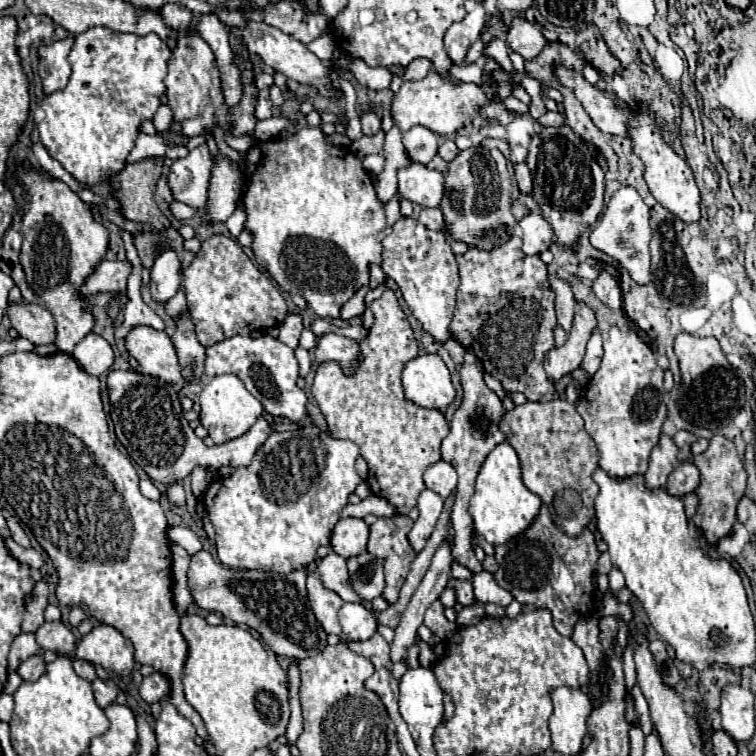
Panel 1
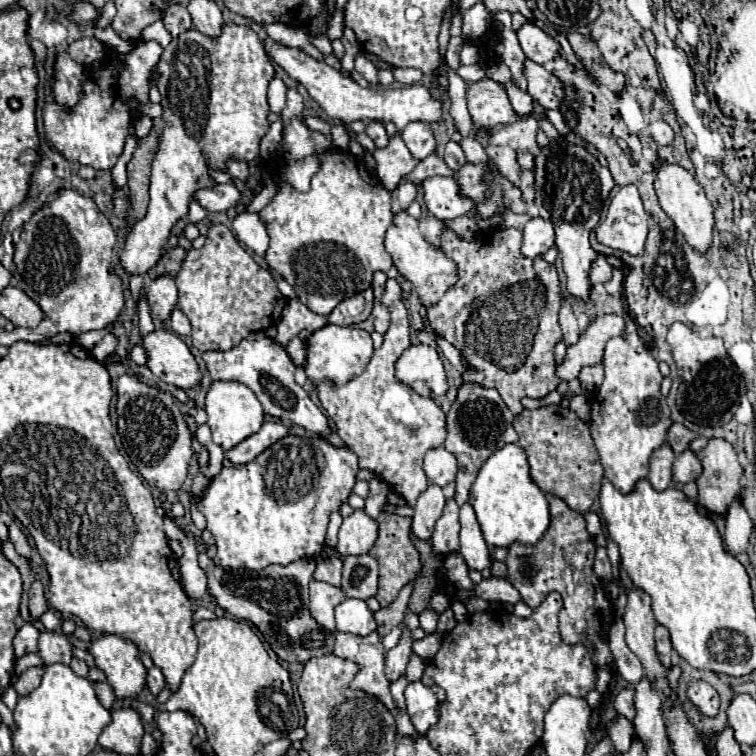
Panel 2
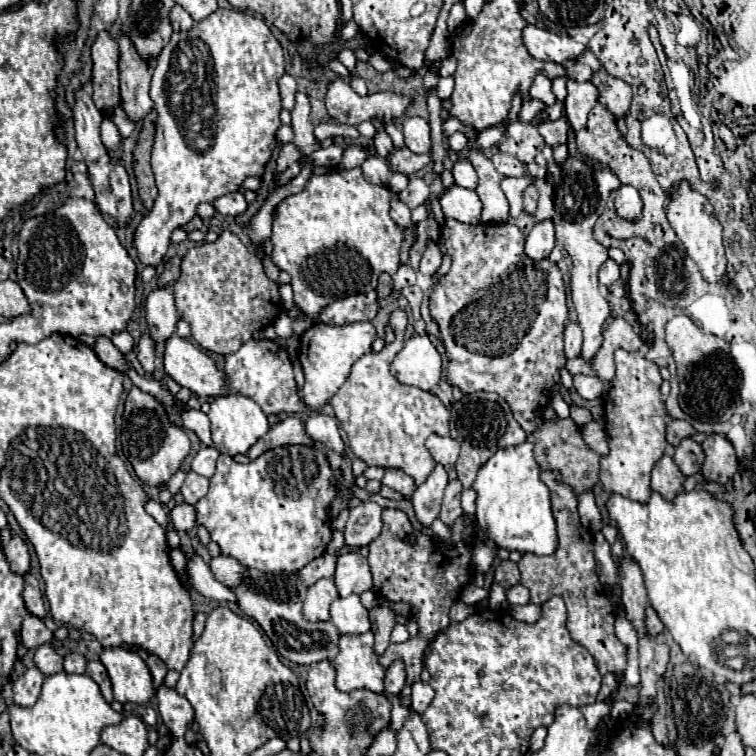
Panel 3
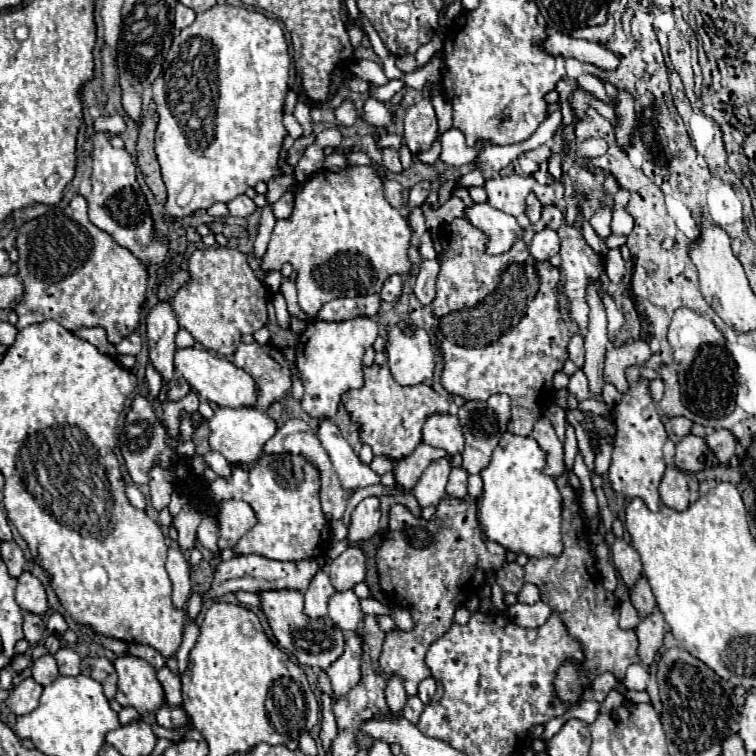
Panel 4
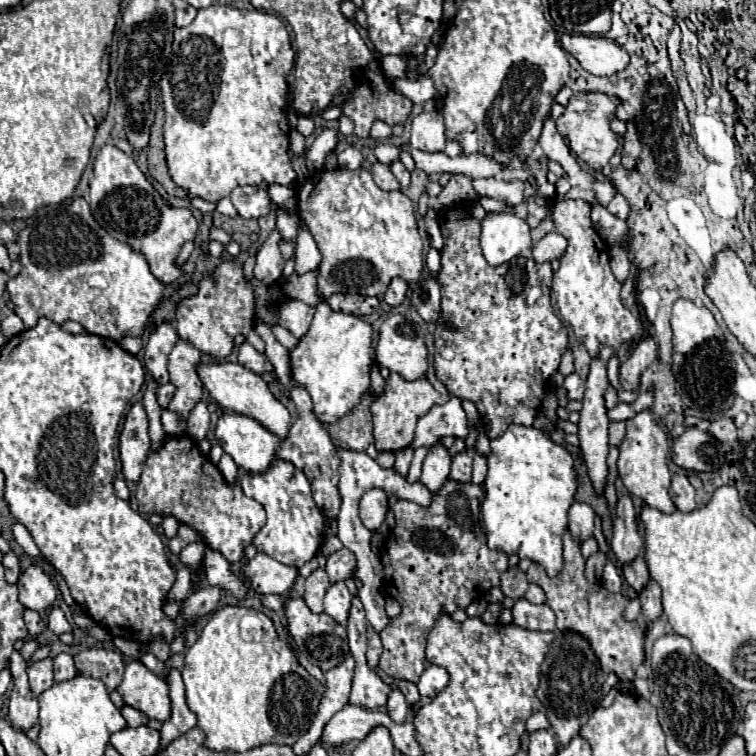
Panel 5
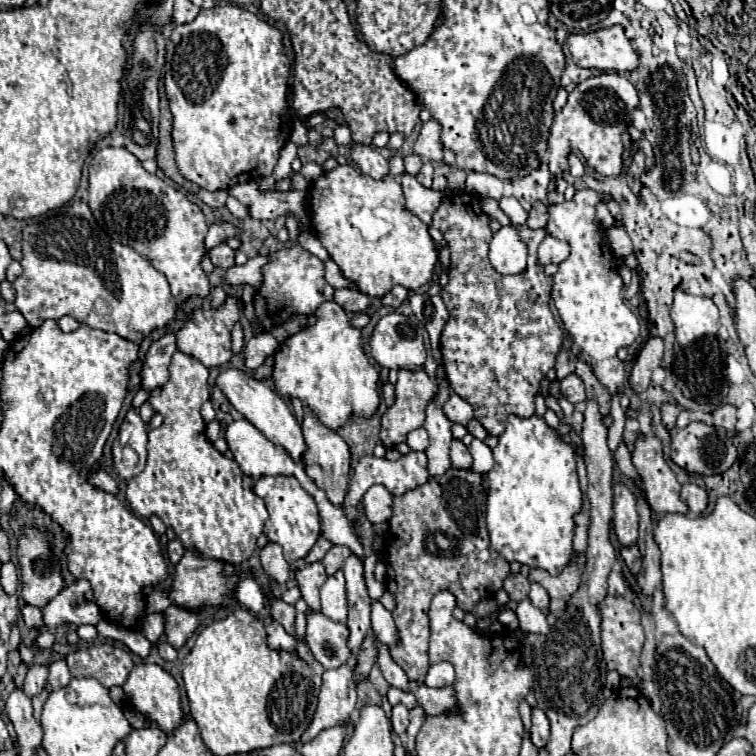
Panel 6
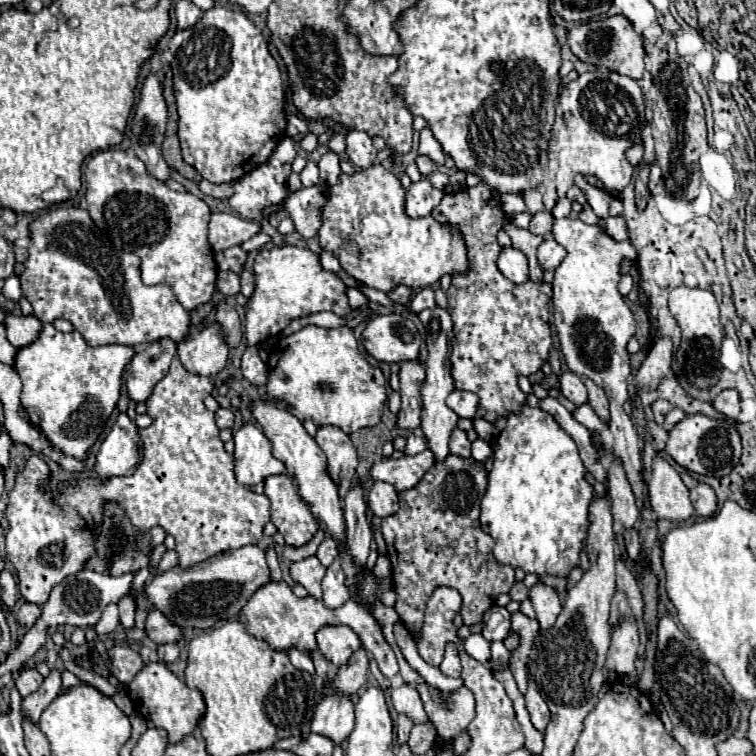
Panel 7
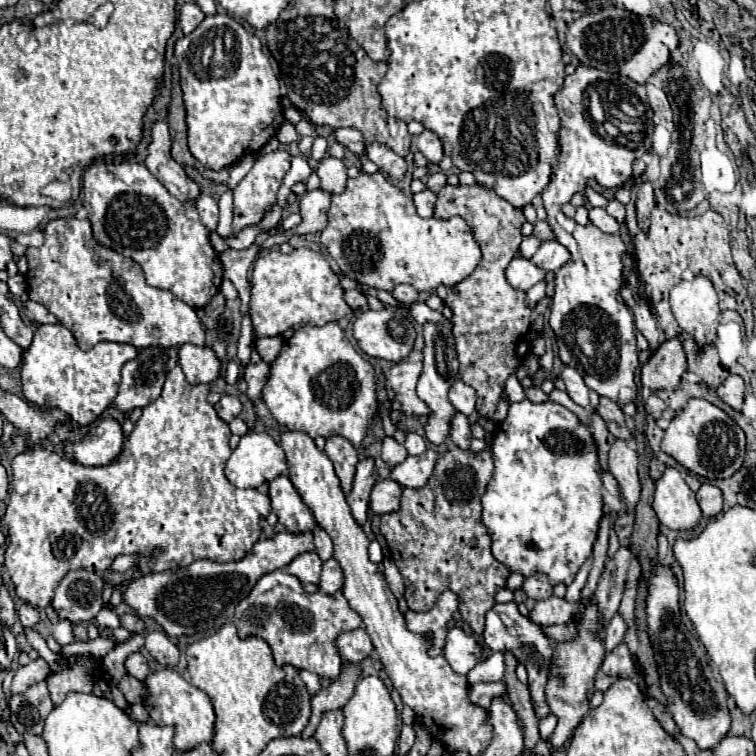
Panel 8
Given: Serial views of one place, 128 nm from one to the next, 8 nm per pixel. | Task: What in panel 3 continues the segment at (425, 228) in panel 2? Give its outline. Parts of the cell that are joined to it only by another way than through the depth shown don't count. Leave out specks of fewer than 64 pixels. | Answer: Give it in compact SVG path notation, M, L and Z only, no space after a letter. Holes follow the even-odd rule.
M428 244L426 246L426 252L420 260L420 272L426 274L426 276L434 276L436 270L440 268L442 264L442 254L440 254L440 248L436 244Z

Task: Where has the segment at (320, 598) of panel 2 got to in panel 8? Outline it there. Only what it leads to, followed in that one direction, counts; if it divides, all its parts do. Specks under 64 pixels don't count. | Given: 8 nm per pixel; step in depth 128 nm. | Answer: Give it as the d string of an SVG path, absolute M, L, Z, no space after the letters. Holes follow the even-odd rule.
M304 552L296 556L286 570L294 574L302 584L318 584L320 582L320 570L322 570L322 560L318 558L316 552Z

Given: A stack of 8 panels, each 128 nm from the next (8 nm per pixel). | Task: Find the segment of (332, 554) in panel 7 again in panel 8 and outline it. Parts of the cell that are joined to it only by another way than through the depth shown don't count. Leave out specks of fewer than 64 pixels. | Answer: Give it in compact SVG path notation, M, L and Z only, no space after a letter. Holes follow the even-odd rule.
M316 526L312 530L312 536L314 536L314 546L316 546L316 554L320 556L320 560L328 560L334 552L334 546L332 546L332 540L330 536L326 534L326 530L322 530L320 526Z

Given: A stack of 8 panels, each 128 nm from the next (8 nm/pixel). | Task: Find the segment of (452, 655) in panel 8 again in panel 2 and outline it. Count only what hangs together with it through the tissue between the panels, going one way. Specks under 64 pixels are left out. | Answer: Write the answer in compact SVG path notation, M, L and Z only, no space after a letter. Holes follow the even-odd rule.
M412 682L406 688L406 712L418 734L426 734L426 730L438 722L438 704L444 694L438 686L424 686L422 682Z

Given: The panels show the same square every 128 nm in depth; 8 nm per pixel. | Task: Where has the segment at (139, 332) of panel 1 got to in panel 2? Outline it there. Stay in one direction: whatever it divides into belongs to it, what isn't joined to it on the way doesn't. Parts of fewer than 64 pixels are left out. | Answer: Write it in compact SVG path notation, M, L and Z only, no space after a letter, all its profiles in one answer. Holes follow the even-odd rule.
M154 330L144 338L144 348L148 354L148 368L172 386L190 390L202 380L200 366L190 352L190 348L168 330Z

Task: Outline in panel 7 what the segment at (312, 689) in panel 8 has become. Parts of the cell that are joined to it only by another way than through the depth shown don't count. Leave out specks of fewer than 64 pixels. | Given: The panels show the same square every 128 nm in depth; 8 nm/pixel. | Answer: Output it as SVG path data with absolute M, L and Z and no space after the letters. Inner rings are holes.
M288 650L286 654L290 656L290 662L294 664L294 668L298 668L298 670L302 670L302 672L308 672L308 674L312 674L312 676L316 674L314 664L312 664L312 658L306 656L306 654L302 654L302 650Z

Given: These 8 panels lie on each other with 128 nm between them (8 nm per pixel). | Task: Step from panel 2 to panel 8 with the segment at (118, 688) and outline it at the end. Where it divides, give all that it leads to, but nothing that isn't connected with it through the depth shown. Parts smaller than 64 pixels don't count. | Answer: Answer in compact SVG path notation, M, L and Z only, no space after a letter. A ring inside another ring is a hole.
M172 668L152 672L144 682L148 686L148 696L144 698L144 706L150 714L150 718L158 726L174 726L176 728L174 746L178 752L188 752L188 750L196 748L200 742L212 744L216 716L214 716L214 708L212 708L210 698L200 688L186 682Z

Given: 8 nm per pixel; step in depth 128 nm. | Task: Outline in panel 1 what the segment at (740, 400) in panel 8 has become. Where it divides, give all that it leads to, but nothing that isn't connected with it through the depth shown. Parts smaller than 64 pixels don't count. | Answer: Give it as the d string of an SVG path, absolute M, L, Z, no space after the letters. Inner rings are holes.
M714 436L710 440L708 450L704 454L694 456L692 462L700 470L700 484L696 488L696 496L698 496L700 504L698 504L692 520L698 528L702 528L708 542L716 544L722 536L730 534L730 530L734 528L736 506L738 506L740 498L744 496L744 488L746 488L746 470L742 466L742 460L736 454L734 444L724 436Z

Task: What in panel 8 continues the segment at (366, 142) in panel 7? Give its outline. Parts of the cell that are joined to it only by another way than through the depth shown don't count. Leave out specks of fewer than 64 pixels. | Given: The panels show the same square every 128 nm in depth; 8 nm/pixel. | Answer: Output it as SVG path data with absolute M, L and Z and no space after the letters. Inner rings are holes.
M336 128L336 130L334 130L334 138L336 138L336 142L340 142L342 146L350 148L356 156L360 156L362 150L364 150L362 134L360 134L358 130L354 130L354 128Z

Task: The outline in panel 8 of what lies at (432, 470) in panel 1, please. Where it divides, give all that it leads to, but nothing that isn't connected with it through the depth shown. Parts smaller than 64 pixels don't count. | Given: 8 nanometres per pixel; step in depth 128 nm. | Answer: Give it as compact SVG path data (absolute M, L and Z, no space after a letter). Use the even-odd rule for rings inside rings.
M456 378L454 384L450 386L448 398L452 400L452 406L454 406L458 412L466 414L466 416L468 416L468 414L474 410L474 406L476 406L476 390L474 390L472 386L464 384L460 378ZM414 434L406 436L404 446L406 446L406 450L408 450L410 456L420 456L426 450L426 444L422 444L422 440L418 440L418 436L414 436Z

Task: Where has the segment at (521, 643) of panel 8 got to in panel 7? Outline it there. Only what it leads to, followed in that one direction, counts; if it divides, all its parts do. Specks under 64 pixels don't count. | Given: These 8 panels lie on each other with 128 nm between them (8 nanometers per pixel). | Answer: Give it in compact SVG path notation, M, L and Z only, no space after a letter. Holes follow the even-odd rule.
M492 606L486 614L484 614L484 628L482 628L482 636L488 640L488 642L496 642L496 640L504 640L510 630L512 630L512 624L510 624L510 612L502 606ZM534 676L528 678L526 708L528 708L528 712L530 712L532 724L534 724L538 730L544 730L544 728L548 726L548 722L550 722L550 710L548 710L548 704L544 702L544 698L542 698L540 692L538 692L538 686L536 686Z

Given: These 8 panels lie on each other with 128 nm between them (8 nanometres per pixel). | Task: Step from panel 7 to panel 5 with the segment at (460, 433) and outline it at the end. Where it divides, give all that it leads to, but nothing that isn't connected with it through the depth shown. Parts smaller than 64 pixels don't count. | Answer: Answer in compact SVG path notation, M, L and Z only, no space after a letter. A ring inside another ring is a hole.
M458 452L452 458L450 478L458 480L458 482L470 482L470 478L472 478L472 456L468 452Z

